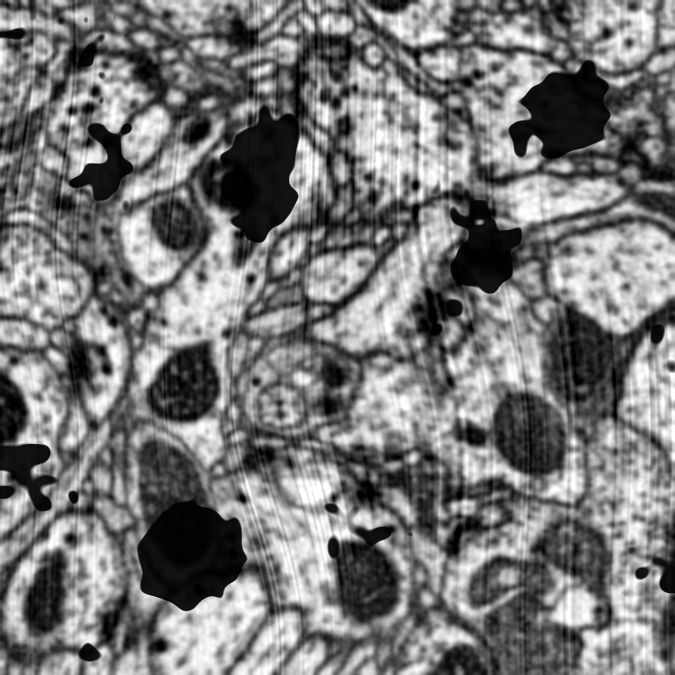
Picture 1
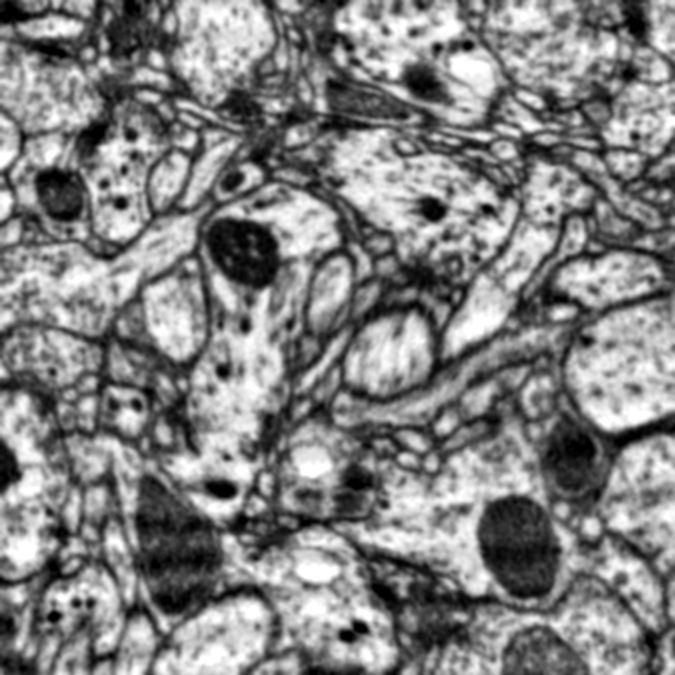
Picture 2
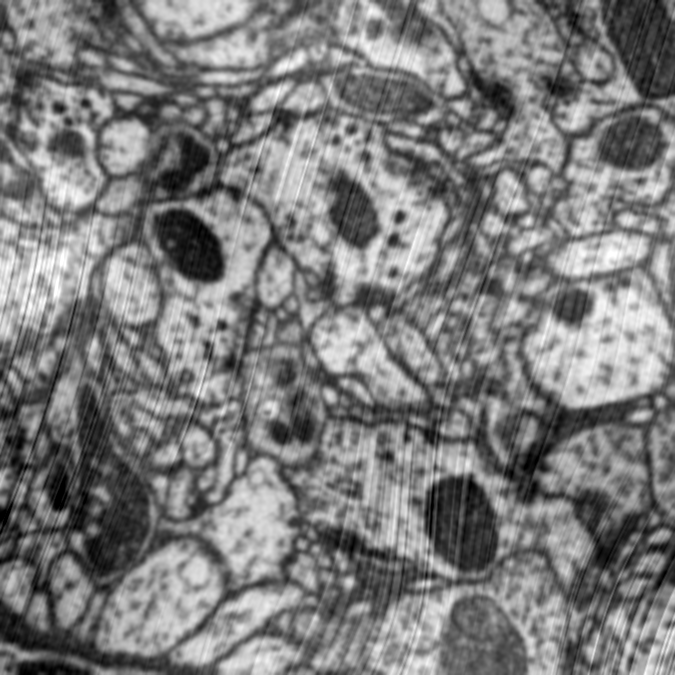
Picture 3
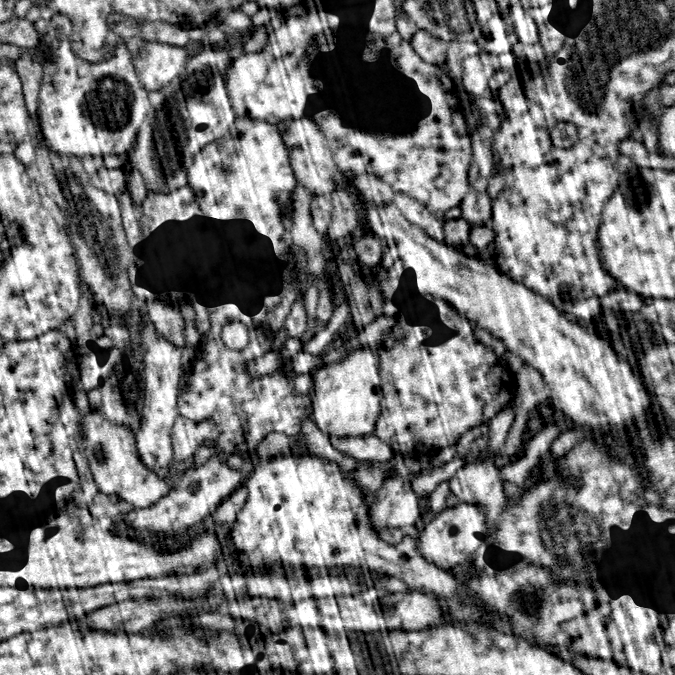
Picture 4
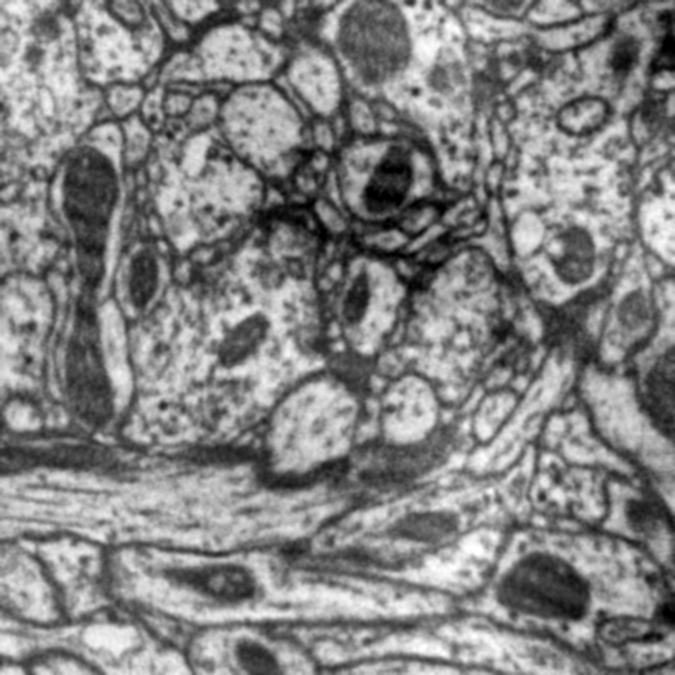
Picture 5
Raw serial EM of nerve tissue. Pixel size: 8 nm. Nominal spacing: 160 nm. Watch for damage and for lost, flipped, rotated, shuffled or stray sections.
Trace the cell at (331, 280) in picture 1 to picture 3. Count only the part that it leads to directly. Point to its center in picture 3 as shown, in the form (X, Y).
(345, 342)

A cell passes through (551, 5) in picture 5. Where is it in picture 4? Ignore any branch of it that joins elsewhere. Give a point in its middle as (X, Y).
(499, 38)

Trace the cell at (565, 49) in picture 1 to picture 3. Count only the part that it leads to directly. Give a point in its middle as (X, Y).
(307, 10)

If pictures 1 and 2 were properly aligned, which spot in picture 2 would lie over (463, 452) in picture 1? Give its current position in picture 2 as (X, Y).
(454, 557)

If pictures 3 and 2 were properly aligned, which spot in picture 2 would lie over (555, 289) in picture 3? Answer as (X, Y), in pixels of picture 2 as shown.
(601, 300)

